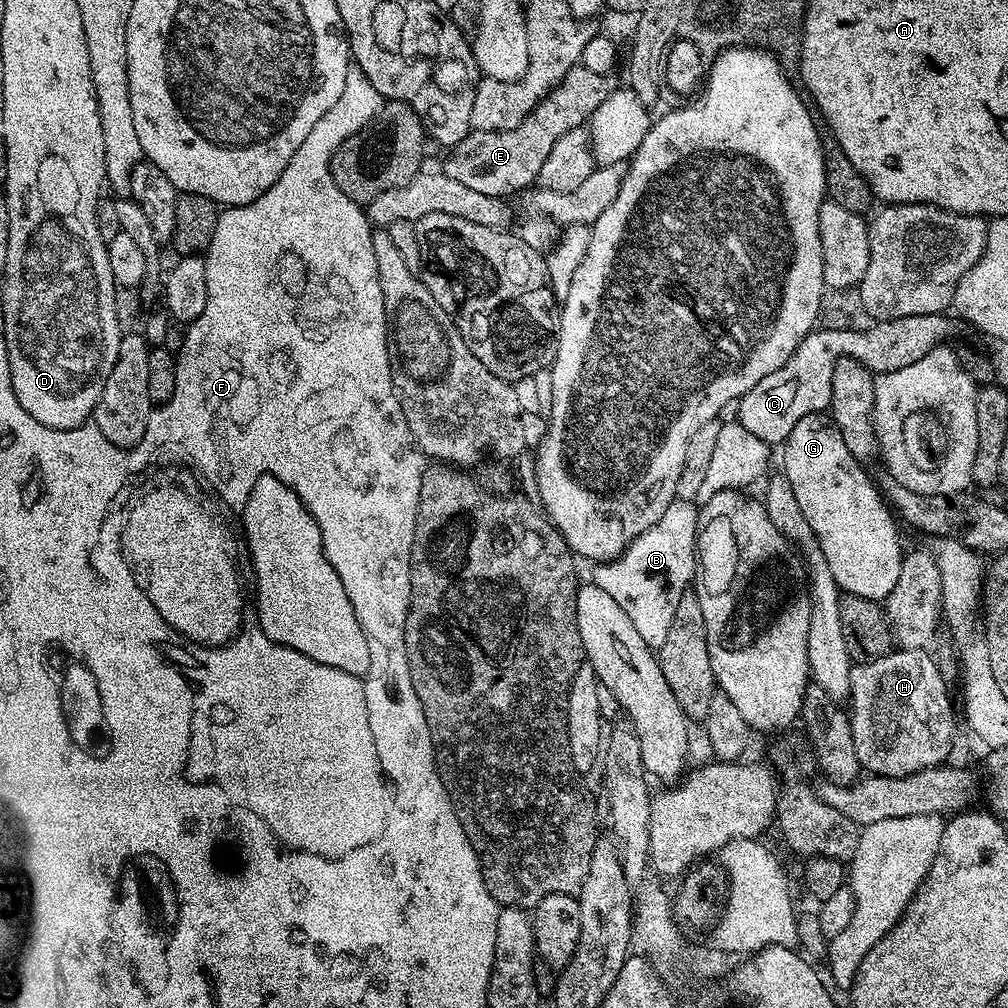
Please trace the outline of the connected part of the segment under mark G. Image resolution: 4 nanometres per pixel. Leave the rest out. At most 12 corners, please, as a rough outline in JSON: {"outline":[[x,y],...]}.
{"outline":[[806,414],[782,475],[841,593],[898,582],[898,520],[831,415]]}

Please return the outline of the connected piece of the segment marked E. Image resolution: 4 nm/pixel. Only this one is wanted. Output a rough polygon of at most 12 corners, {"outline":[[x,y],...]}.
{"outline":[[572,68],[518,126],[469,132],[443,172],[507,198],[585,127],[611,75]]}

